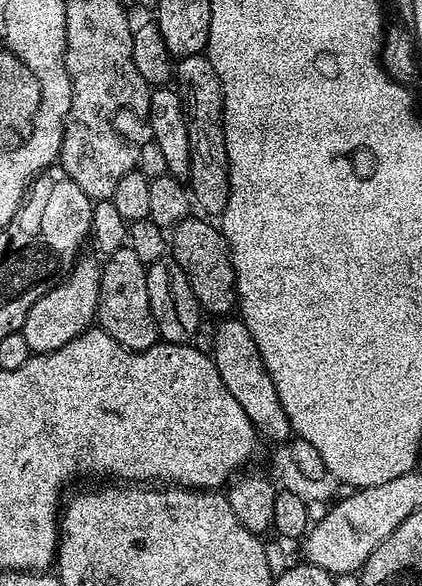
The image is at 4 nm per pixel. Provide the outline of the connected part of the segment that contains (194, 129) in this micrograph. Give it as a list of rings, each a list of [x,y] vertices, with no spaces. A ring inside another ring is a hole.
[[[207,54],[175,60],[174,90],[180,95],[180,108],[184,111],[186,129],[190,133],[190,165],[186,183],[191,198],[197,208],[200,206],[205,211],[201,211],[205,216],[219,217],[224,214],[230,197],[230,173],[224,136],[224,94],[218,73],[214,73],[214,65],[210,65]]]

